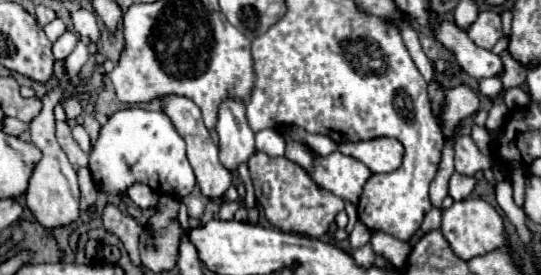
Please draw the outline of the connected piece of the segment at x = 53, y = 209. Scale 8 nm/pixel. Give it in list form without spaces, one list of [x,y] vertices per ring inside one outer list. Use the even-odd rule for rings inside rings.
[[[78,42],[74,52],[64,60],[64,76],[60,78],[58,86],[52,88],[50,92],[46,92],[42,96],[42,112],[30,122],[30,136],[32,136],[32,144],[38,146],[42,150],[42,160],[34,166],[34,174],[30,178],[30,186],[28,186],[28,192],[26,192],[26,206],[30,208],[30,212],[34,214],[34,218],[48,230],[52,232],[54,228],[58,226],[68,226],[72,224],[80,212],[78,212],[78,198],[80,198],[80,190],[78,190],[78,178],[76,178],[76,170],[70,166],[64,150],[60,150],[60,144],[56,142],[56,136],[54,136],[54,106],[58,102],[62,102],[64,98],[64,90],[66,90],[66,82],[70,78],[74,78],[80,68],[86,64],[90,52],[88,52],[88,46],[84,42]]]

